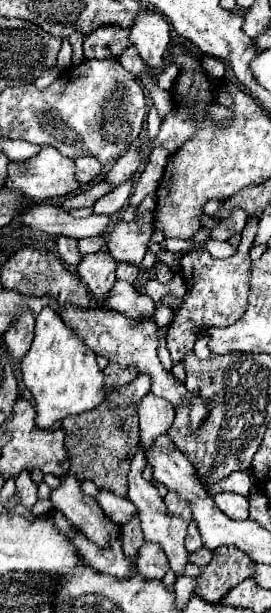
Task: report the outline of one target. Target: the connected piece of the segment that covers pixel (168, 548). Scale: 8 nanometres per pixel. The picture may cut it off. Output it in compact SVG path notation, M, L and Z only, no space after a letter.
M138 450L130 462L130 474L128 474L128 498L130 502L136 504L136 508L140 510L140 522L142 522L142 532L144 532L144 538L146 540L152 540L152 542L160 542L160 546L164 548L168 560L170 560L170 568L174 570L176 576L184 576L184 570L188 566L188 550L184 546L184 538L186 538L186 528L188 528L188 522L184 522L184 518L174 518L170 516L168 512L162 512L164 510L164 500L160 498L158 490L142 478L142 470L146 466L146 454L142 450Z

